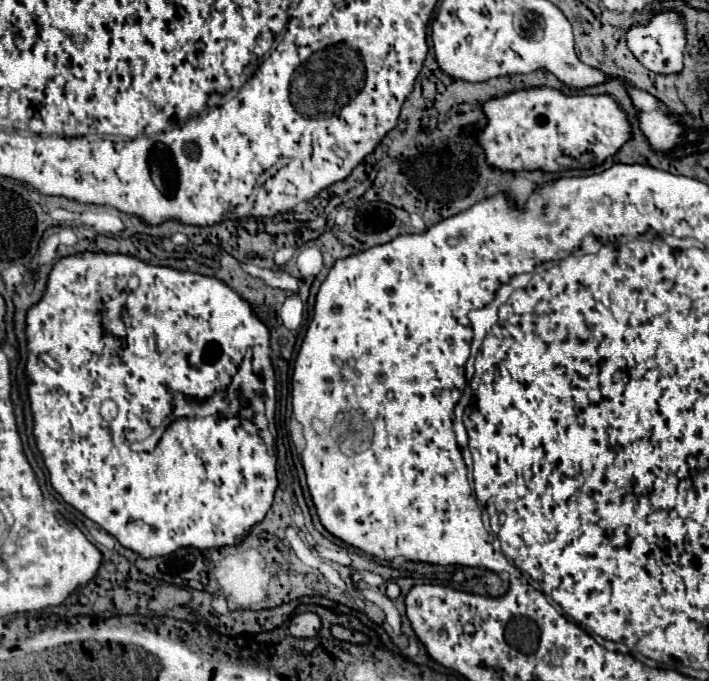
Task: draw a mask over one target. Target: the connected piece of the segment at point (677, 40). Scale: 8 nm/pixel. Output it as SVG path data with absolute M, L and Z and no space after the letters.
M662 10L654 12L646 24L634 24L626 32L626 44L630 52L636 56L640 64L644 64L652 72L672 74L682 70L682 52L686 46L686 26L682 20L682 12Z

